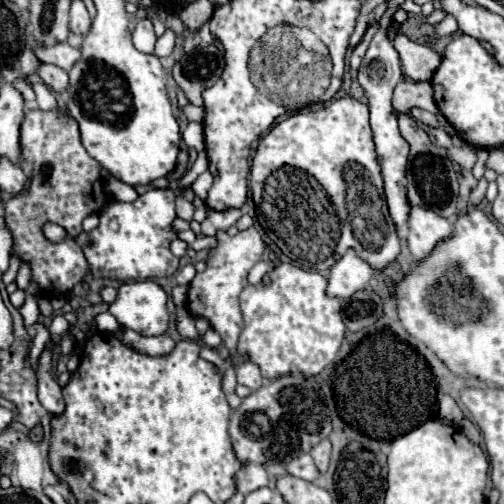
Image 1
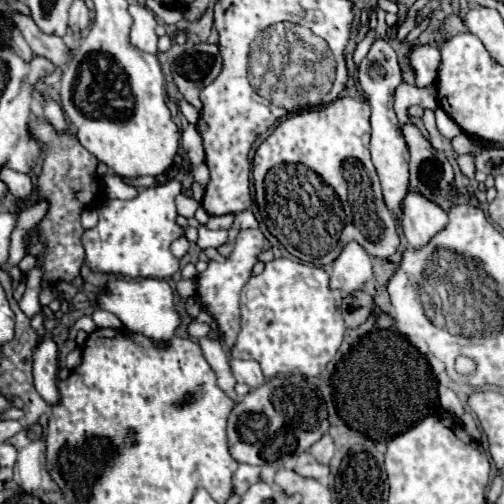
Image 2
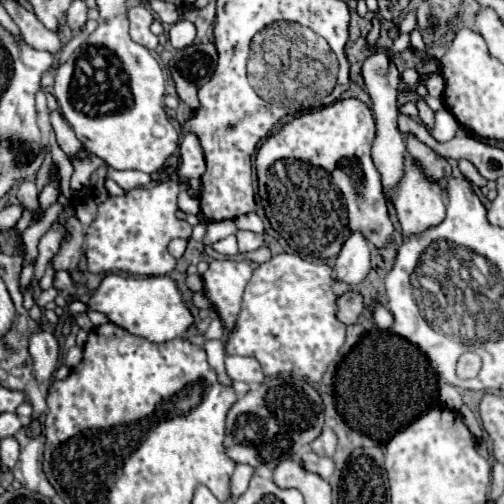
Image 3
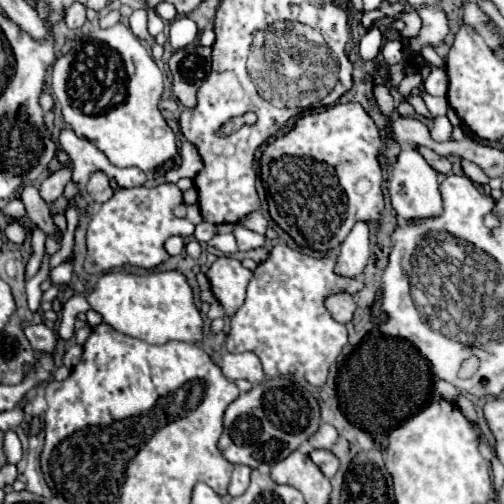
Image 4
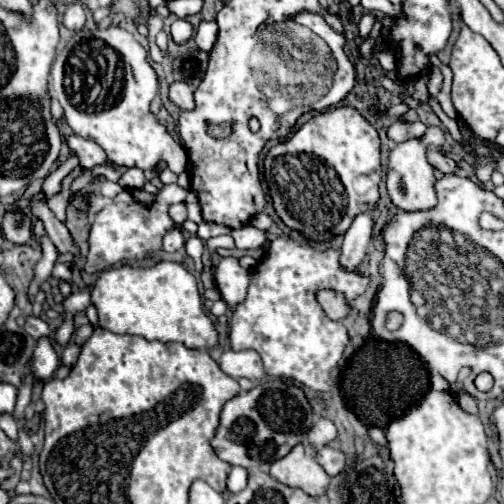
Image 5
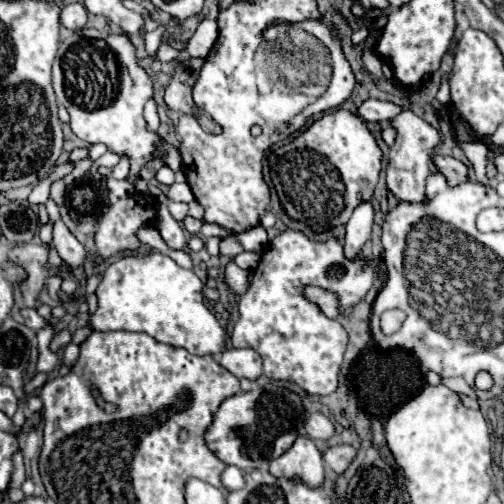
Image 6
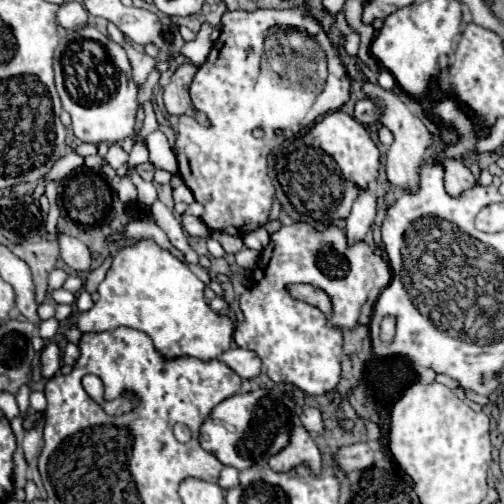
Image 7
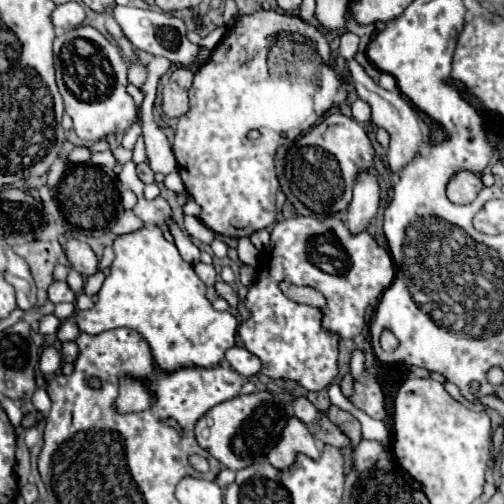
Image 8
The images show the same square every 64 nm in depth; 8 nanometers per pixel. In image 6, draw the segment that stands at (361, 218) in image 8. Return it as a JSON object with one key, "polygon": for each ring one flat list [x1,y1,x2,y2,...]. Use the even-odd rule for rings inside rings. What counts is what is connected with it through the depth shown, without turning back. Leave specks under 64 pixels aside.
{"polygon":[[362,202,352,218,346,224,346,242,344,242,344,256,348,260,354,260,360,256,362,246,370,240,372,232,372,222,374,222,374,210,370,202]]}

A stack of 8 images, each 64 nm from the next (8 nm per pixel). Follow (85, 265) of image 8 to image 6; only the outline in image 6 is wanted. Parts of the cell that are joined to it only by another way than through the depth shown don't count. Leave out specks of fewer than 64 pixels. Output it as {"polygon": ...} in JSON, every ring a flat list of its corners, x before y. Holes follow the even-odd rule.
{"polygon":[[56,220,52,226,52,244,58,250,60,258,70,268,78,268,84,264,84,258,86,258,84,246,70,234,70,230,66,228,66,224,62,220]]}

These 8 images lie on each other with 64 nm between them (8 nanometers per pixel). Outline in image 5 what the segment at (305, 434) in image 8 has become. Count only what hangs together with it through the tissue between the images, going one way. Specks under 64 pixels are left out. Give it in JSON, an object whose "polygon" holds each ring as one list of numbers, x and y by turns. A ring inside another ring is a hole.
{"polygon":[[298,444,290,450,288,456,276,460,270,466,270,476,274,480,280,480,282,484,304,490,312,498,320,498,322,494,326,494,330,484,330,476,314,460,314,450,306,444]]}

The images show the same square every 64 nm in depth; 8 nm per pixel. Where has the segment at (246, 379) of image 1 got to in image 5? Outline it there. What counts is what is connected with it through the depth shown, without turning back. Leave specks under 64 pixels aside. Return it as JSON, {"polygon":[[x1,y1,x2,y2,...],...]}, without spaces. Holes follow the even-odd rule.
{"polygon":[[242,350,242,352,224,352,220,356,220,368,224,374,232,378,248,378,252,382,258,382,264,378,264,368,258,352,254,350]]}

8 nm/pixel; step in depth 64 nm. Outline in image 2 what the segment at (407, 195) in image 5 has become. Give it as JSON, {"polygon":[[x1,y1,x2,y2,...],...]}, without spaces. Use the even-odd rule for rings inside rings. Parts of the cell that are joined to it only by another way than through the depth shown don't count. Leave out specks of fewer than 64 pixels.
{"polygon":[[442,108,436,110,436,124,438,124,440,133,450,140,462,133,460,126,458,126,458,124,456,124,456,122,454,122],[408,192,402,208,404,236,414,250,424,248,424,244,428,244,428,240,448,224,448,214,422,194]]}

